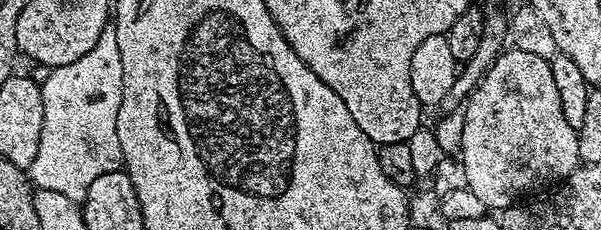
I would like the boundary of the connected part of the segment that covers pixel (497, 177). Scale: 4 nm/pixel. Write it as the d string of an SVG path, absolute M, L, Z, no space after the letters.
M514 47L504 48L500 56L493 62L492 66L485 71L485 75L477 83L476 87L470 93L465 104L461 109L461 120L463 122L463 130L460 133L460 147L458 152L463 155L463 177L466 188L473 191L473 195L477 195L477 199L481 199L481 203L487 205L488 210L498 211L516 204L520 199L526 198L534 185L543 185L546 181L562 182L564 177L568 177L574 169L580 168L579 159L579 134L573 127L569 127L569 123L565 120L565 111L561 111L561 95L557 92L557 82L553 79L553 71L551 63L545 59L541 59L541 55L529 55L529 51L521 51Z

